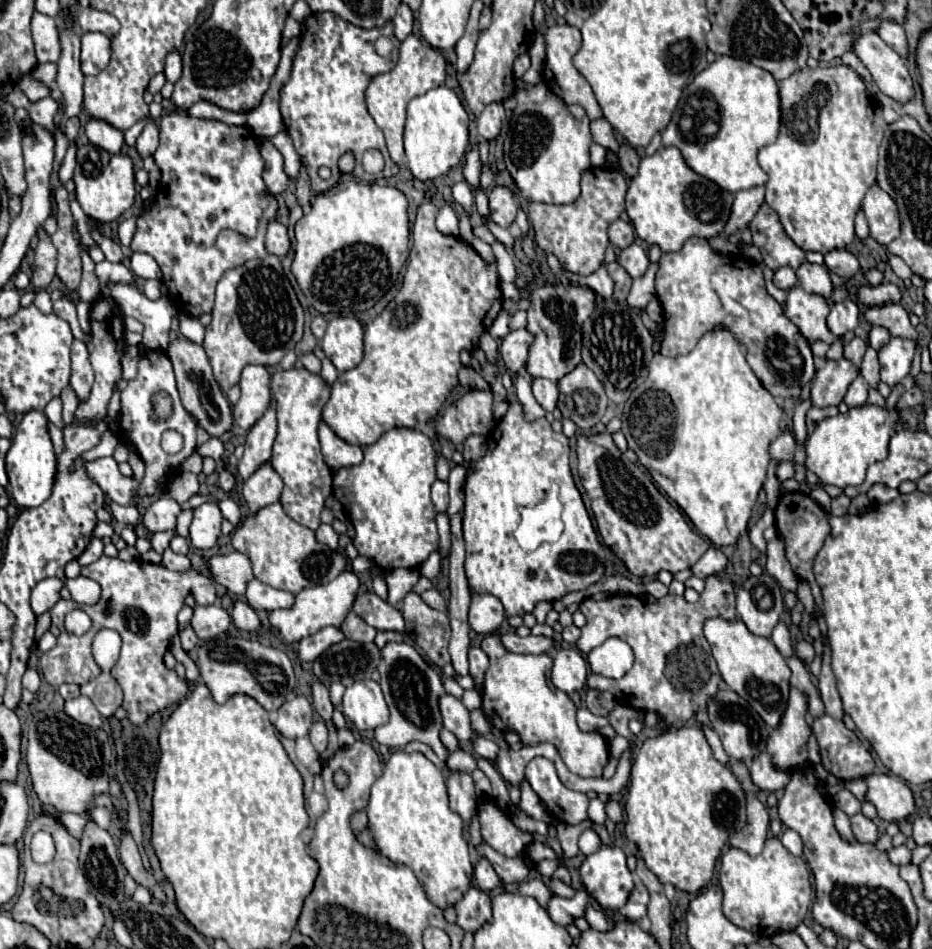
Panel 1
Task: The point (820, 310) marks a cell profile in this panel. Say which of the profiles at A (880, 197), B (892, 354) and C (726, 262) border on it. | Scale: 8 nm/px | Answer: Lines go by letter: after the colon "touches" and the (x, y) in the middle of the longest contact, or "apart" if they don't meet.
A: apart
B: apart
C: touches (792, 322)

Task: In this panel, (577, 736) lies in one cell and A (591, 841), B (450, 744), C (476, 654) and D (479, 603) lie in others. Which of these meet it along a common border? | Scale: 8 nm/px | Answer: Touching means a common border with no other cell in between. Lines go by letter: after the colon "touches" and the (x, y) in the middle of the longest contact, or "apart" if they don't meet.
A: apart
B: apart
C: touches (488, 665)
D: touches (489, 634)

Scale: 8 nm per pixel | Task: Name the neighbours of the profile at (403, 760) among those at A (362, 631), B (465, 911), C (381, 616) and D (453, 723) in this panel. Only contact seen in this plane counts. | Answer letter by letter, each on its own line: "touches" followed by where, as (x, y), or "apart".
A: apart
B: touches (463, 894)
C: apart
D: apart

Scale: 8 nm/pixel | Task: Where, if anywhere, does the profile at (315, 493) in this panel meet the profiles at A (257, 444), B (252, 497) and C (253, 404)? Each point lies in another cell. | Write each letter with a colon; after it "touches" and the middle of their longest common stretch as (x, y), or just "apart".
A: touches (276, 429)
B: touches (280, 478)
C: touches (270, 387)

